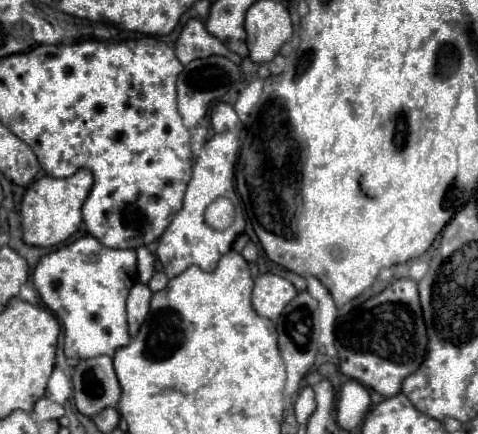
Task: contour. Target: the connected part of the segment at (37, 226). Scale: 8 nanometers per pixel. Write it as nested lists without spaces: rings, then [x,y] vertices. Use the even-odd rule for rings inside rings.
[[[80,169],[72,177],[56,179],[56,177],[42,177],[36,179],[20,205],[22,213],[22,231],[24,242],[30,246],[53,247],[64,243],[70,235],[74,235],[82,223],[82,203],[86,201],[92,189],[92,173],[88,169]]]

